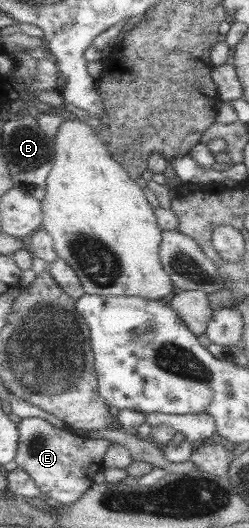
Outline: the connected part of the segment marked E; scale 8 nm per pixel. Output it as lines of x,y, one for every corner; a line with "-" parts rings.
25,417
18,422
20,441
16,464
23,467
35,480
36,485
46,494
49,501
57,505
70,505
85,495
88,488
95,484
94,478
103,460
95,460
95,454
106,455
109,447
115,443
107,439
95,439
73,433
71,429
56,428
43,418

